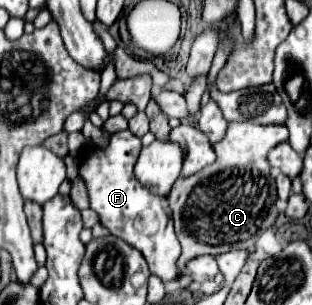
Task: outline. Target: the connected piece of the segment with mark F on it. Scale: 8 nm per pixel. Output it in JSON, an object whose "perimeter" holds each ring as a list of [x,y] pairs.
{"perimeter":[[[128,129],[112,133],[106,147],[92,147],[86,151],[84,159],[78,163],[78,173],[88,189],[90,209],[98,213],[100,223],[114,237],[136,247],[144,255],[150,273],[166,283],[180,277],[180,269],[176,265],[180,257],[180,243],[174,233],[168,199],[154,195],[134,177],[134,165],[140,149],[140,137]]]}

